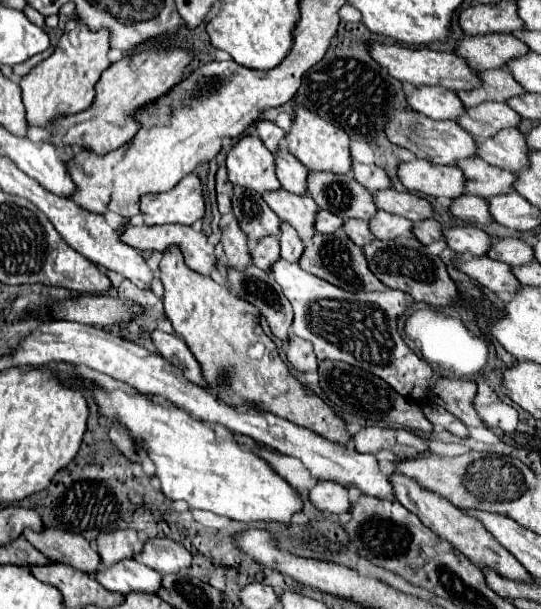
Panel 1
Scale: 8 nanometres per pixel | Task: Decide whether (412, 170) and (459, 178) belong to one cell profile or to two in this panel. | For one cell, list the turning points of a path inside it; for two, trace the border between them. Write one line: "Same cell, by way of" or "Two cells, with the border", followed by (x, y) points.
Same cell, by way of (434, 190)

